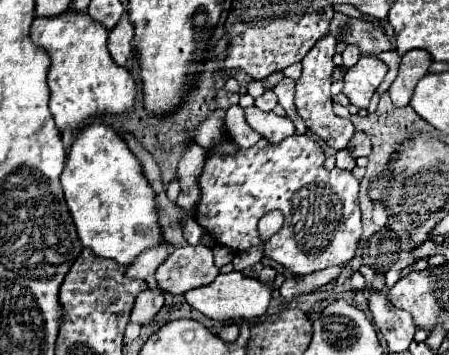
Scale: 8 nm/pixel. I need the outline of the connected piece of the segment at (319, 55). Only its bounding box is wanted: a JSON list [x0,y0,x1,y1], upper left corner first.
[295,34,355,150]

